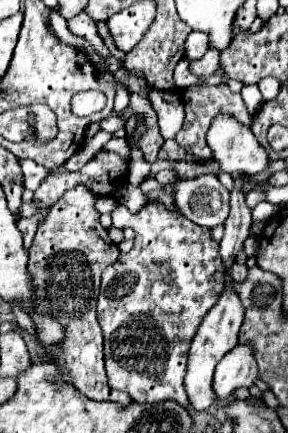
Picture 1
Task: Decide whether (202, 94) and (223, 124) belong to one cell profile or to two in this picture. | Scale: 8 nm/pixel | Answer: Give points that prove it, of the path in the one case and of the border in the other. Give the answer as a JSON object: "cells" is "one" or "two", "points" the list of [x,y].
{"cells":"two","points":[[213,158],[213,151],[209,148],[206,135],[210,125],[212,125],[212,121],[218,115],[231,115],[242,125],[250,127]]}

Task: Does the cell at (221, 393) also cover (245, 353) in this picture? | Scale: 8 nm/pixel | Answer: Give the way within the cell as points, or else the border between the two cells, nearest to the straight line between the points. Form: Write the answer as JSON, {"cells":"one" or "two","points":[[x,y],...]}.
{"cells":"one","points":[[231,372]]}

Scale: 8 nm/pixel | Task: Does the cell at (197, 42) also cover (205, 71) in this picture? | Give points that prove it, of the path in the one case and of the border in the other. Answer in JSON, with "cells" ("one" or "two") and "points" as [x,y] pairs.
{"cells":"two","points":[[190,60],[201,59],[209,48]]}

